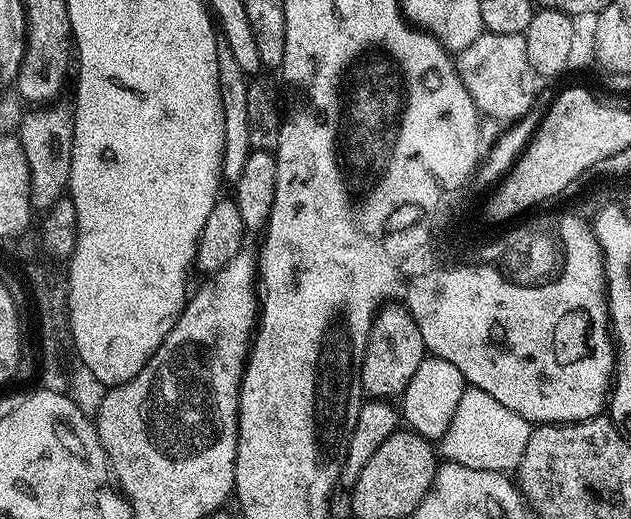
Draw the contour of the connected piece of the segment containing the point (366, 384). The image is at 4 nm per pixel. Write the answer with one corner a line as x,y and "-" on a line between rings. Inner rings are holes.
390,306
377,315
368,335
368,347
364,349
364,361
360,367
360,386
369,397
388,402
400,398
417,373
418,364
426,356
422,330
414,318
402,306
-
387,308
390,308
387,310

